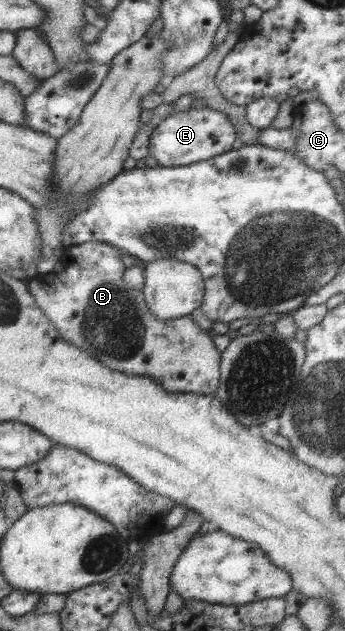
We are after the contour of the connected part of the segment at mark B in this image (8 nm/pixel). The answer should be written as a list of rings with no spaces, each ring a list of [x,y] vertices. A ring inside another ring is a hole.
[[[91,240],[91,242],[83,242],[83,244],[75,244],[71,246],[64,246],[62,255],[59,258],[59,262],[62,264],[61,272],[50,272],[47,275],[34,275],[28,278],[25,283],[27,287],[27,293],[33,297],[33,303],[37,306],[39,311],[43,311],[43,314],[51,321],[51,324],[55,326],[63,340],[71,343],[73,346],[80,348],[91,355],[95,360],[98,360],[100,364],[103,364],[106,368],[116,372],[123,372],[127,375],[141,376],[149,378],[163,387],[166,391],[172,393],[188,393],[193,395],[211,395],[217,390],[219,375],[220,375],[220,360],[221,353],[215,349],[213,340],[207,335],[207,331],[201,330],[197,325],[193,323],[190,315],[180,316],[179,318],[169,319],[167,321],[159,320],[154,314],[149,313],[147,306],[144,304],[144,298],[142,292],[131,288],[125,284],[123,277],[123,271],[125,266],[121,261],[121,251],[116,247],[110,246],[106,243],[101,243]]]

